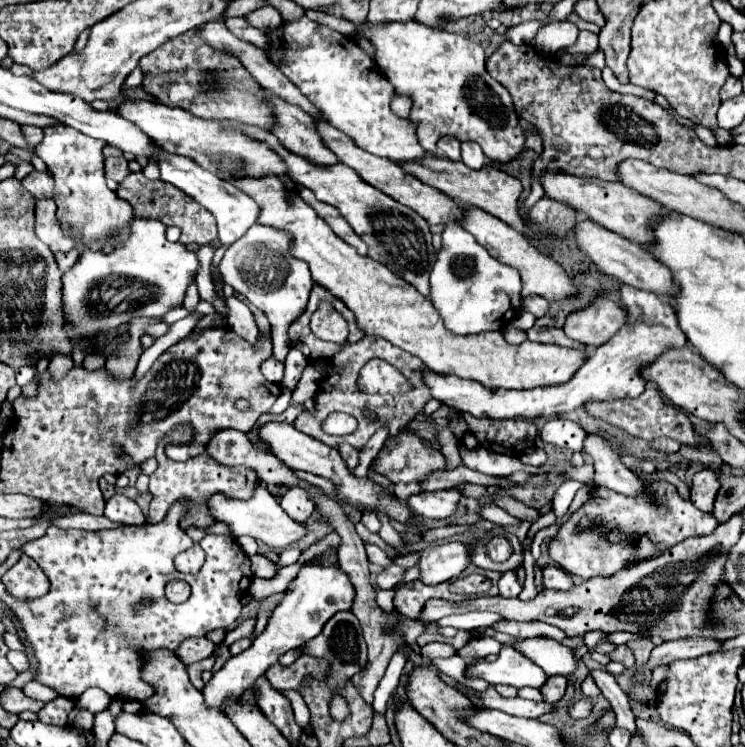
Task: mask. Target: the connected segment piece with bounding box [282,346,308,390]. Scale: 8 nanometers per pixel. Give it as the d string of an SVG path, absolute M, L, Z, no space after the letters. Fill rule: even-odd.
M290 348L290 352L288 352L288 356L286 356L286 360L284 360L284 366L286 366L286 372L284 372L284 378L282 378L282 384L284 386L288 386L288 388L296 388L296 382L300 380L300 376L302 376L302 370L304 370L304 366L308 364L308 360L306 360L306 356L298 350L298 348Z

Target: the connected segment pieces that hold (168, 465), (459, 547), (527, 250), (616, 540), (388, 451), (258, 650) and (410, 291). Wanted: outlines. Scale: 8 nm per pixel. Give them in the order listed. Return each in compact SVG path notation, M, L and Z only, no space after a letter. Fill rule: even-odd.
M162 441L159 443L156 449L158 468L154 474L150 474L150 494L152 494L150 512L148 512L150 524L160 522L176 498L184 498L188 501L188 512L180 521L180 527L183 530L190 525L195 525L198 528L210 528L212 524L216 524L216 520L212 520L212 514L208 512L208 496L212 496L212 494L220 492L232 500L250 500L252 498L254 488L246 488L246 484L248 484L248 474L254 474L254 472L250 472L248 468L238 466L238 470L236 470L236 468L218 466L206 454L200 454L188 462L174 462L166 456Z
M450 542L428 546L420 556L420 580L424 584L440 584L458 578L468 564L468 544Z
M464 206L462 208L462 218L458 220L460 226L466 228L466 232L470 232L496 260L500 260L502 264L508 264L512 268L516 268L520 272L522 278L522 298L530 296L530 294L540 294L548 300L558 300L558 298L566 298L570 294L576 292L574 282L566 276L564 268L560 264L556 264L552 258L548 258L546 254L538 252L532 244L528 244L528 240L516 232L512 226L504 224L502 220L498 220L496 216L476 208L476 206Z
M644 482L644 492L640 492L640 496L636 498L612 492L608 488L594 488L592 498L578 512L574 512L562 524L560 532L552 538L550 556L566 572L590 580L594 576L610 576L618 572L628 560L632 560L636 556L636 550L632 544L642 534L650 536L650 540L664 552L690 536L708 536L716 530L716 526L718 526L718 520L714 518L714 514L700 512L690 500L680 498L680 494L676 492L676 486L668 482L654 482L654 484ZM656 500L662 500L668 506L670 512L666 516L660 516L654 510ZM584 514L600 516L602 518L600 528L586 530L586 532L574 532L578 518Z
M404 430L400 432L398 436L394 438L388 438L386 440L386 448L378 454L376 458L376 472L380 474L386 474L394 484L394 494L404 500L412 494L418 494L420 492L420 486L418 486L418 480L422 480L428 472L432 470L438 470L438 468L444 468L446 462L444 462L444 456L438 452L438 450L428 450L422 442L420 442L420 436L410 432L410 430Z
M320 558L308 560L300 568L298 576L288 584L288 590L284 592L284 598L280 600L280 604L270 614L264 632L260 632L258 636L254 636L252 638L252 646L248 650L244 650L238 656L232 656L206 682L206 686L202 688L204 704L208 704L208 708L220 708L222 710L224 702L236 700L236 694L242 694L244 690L252 688L256 684L256 680L270 666L274 666L284 652L302 646L306 642L306 638L318 636L320 630L322 630L322 626L336 612L350 610L352 602L354 602L354 596L356 596L356 590L352 586L348 574L344 574L336 564L328 564L326 566Z
M234 176L226 178L226 182L232 182L244 194L252 196L256 204L260 204L258 224L292 234L292 256L308 262L314 282L328 288L332 296L342 300L354 312L356 324L364 328L364 334L380 336L412 356L418 356L438 374L454 374L476 380L494 390L524 390L568 382L586 360L586 354L554 344L526 340L520 346L512 346L504 340L502 332L480 332L468 336L452 334L446 330L436 308L426 296L416 292L416 288L412 288L406 280L392 274L384 264L368 256L360 256L356 248L340 240L340 236L336 236L332 228L320 220L320 216L316 216L298 192L286 188L278 176Z

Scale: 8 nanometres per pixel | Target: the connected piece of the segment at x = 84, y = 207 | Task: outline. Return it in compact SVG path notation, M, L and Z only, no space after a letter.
M66 124L44 128L44 140L36 146L36 154L46 162L50 174L56 180L54 186L54 202L58 206L56 218L64 234L68 234L78 248L88 246L90 242L98 242L104 252L116 246L116 242L124 242L128 238L132 220L136 218L130 204L120 200L104 180L104 158L102 158L102 140L92 140Z

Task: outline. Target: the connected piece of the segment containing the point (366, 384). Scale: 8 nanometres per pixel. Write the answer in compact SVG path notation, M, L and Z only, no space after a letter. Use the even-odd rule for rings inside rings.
M370 360L360 370L360 380L356 382L360 392L364 394L380 394L380 396L398 396L408 394L412 390L410 380L386 360Z

